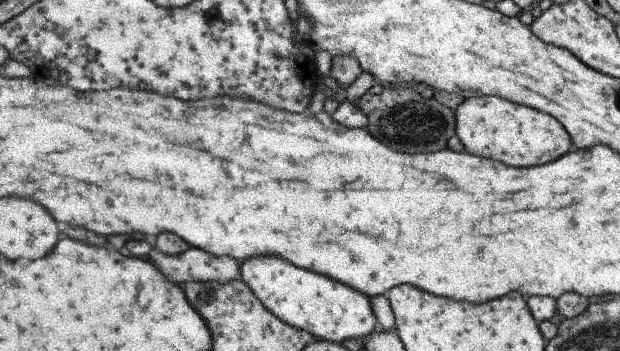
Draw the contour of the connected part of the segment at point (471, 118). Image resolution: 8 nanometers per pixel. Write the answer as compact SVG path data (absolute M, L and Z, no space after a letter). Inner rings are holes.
M497 96L469 98L455 110L455 116L457 136L469 154L493 158L507 166L537 166L571 150L571 138L556 118Z

